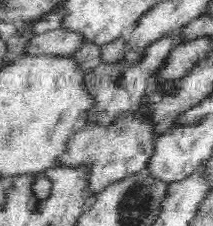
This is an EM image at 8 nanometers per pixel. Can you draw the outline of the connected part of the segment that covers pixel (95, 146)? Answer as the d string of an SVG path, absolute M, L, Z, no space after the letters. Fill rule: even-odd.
M137 108L125 110L107 125L88 122L79 125L71 136L68 151L57 164L88 165L91 168L92 193L98 194L109 184L148 168L156 153L159 135L152 111Z

